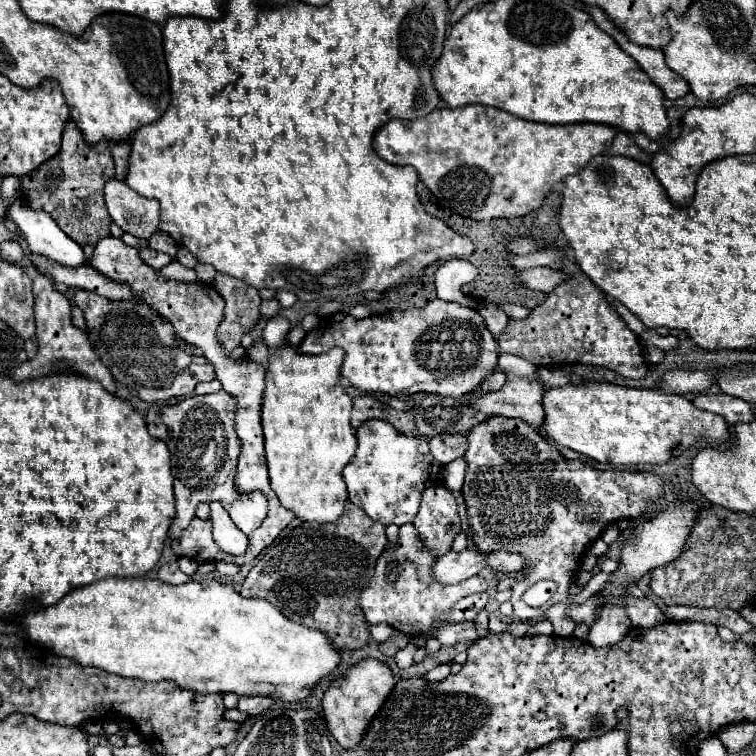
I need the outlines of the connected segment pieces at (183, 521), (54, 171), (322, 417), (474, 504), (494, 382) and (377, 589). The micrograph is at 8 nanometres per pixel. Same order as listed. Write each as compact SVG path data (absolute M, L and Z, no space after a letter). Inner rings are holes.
M223 389L213 395L193 395L177 405L151 405L147 417L149 435L165 441L171 451L171 469L175 479L177 515L169 527L169 539L179 539L181 531L195 517L199 503L219 501L235 525L243 533L255 531L267 517L267 499L259 491L247 495L235 487L235 467L241 451L241 441L235 433L235 401Z
M69 121L63 131L59 153L51 161L41 163L35 171L21 177L21 195L35 211L47 211L73 241L79 245L95 245L99 239L111 235L111 217L105 209L103 183L113 177L115 165L111 147L105 141L87 145L75 123Z
M273 317L263 329L263 341L269 347L271 361L267 367L267 387L263 393L263 433L265 433L265 457L269 469L271 489L277 493L281 505L291 509L295 517L303 521L331 523L339 519L347 503L347 487L341 479L343 467L355 455L357 437L349 423L351 419L351 397L341 387L339 367L343 363L343 351L339 347L329 349L321 355L301 355L295 347L285 345L285 337L291 325L283 317Z
M491 417L491 419L479 423L477 427L473 427L467 439L469 439L469 449L467 449L467 453L465 453L467 471L465 471L465 483L463 483L463 497L465 497L465 505L467 505L467 523L469 523L469 527L471 527L473 541L475 541L475 545L477 545L479 551L485 551L485 553L489 553L489 551L515 551L515 553L521 553L521 555L527 559L525 569L529 569L529 575L527 575L525 579L521 579L521 581L513 581L513 587L511 587L511 589L513 589L511 603L513 603L513 609L515 609L513 615L515 615L519 621L537 621L539 617L545 615L545 611L547 611L553 603L571 599L571 595L567 593L567 589L571 587L571 579L573 579L571 569L577 567L577 561L581 559L581 555L585 555L585 549L587 549L595 539L601 537L603 529L605 529L611 521L617 521L617 519L623 519L623 517L639 517L639 515L643 515L643 511L645 511L647 507L655 507L655 505L657 505L657 499L661 497L663 481L661 481L657 475L653 475L653 473L633 473L633 471L599 471L599 469L593 469L593 467L589 467L589 465L585 465L585 463L581 463L581 461L569 461L569 459L565 459L547 439L543 439L531 425L523 423L521 419ZM541 579L551 579L551 581L555 581L555 583L557 583L557 591L555 591L555 595L551 597L551 601L547 601L545 605L541 605L541 607L529 607L525 601L521 601L521 597L523 597L523 593L525 593L531 585L535 585L535 583L541 581Z
M493 371L483 383L481 383L481 389L485 393L491 393L491 391L499 391L505 383L505 373L503 371Z
M389 525L387 527L389 545L395 545L397 537L399 537L399 547L395 547L395 551L383 551L383 555L375 563L375 575L371 577L371 583L367 583L367 587L363 589L363 595L359 595L359 607L363 609L369 623L373 623L373 625L387 623L405 635L421 635L421 633L429 631L435 625L435 621L439 619L439 615L445 613L455 601L463 599L465 595L487 589L487 581L483 577L471 577L457 585L443 585L443 583L435 581L431 575L431 567L433 567L437 555L427 555L427 551L419 551L419 539L415 539L415 527L403 525L399 529L397 525Z

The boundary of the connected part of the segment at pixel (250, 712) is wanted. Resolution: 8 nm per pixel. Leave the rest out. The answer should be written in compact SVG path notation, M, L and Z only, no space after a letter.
M243 696L239 697L237 709L247 713L247 716L252 718L265 713L273 705L275 705L275 701L271 701L269 697Z

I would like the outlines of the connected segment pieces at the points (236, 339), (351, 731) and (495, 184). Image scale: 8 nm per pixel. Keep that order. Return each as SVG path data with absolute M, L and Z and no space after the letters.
M223 273L215 275L215 287L225 299L225 313L217 327L217 339L227 351L233 351L241 345L241 337L261 319L261 297L255 287Z
M365 659L355 667L351 667L341 679L337 679L327 689L323 697L323 715L331 735L337 739L341 749L353 749L363 741L363 735L367 733L371 719L375 719L379 707L383 707L393 687L395 687L395 679L391 669L377 659Z
M465 105L457 109L441 107L435 109L431 115L415 121L391 119L377 131L373 147L387 163L415 167L419 171L421 181L429 187L429 191L435 197L441 197L443 191L443 207L463 217L479 221L497 217L523 217L539 209L555 183L563 181L569 175L575 175L587 165L591 157L607 151L613 143L613 137L615 129L607 125L543 125L519 119L511 113L505 113L503 109L487 105Z

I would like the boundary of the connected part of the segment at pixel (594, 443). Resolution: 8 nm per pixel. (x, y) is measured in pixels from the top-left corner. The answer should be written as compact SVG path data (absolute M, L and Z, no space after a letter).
M583 383L547 389L543 395L547 437L599 463L663 465L679 457L697 441L727 443L729 425L723 417L697 409L683 395L665 395L647 389L615 387L609 383Z

